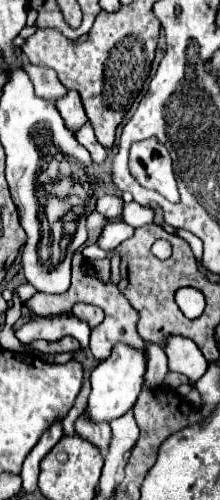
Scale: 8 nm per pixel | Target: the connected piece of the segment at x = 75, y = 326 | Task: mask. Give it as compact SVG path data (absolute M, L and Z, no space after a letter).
M66 314L66 316L54 316L54 318L34 318L16 330L16 338L22 344L30 344L34 340L56 342L56 340L62 340L64 336L72 336L82 344L82 348L88 348L90 326L86 320Z

